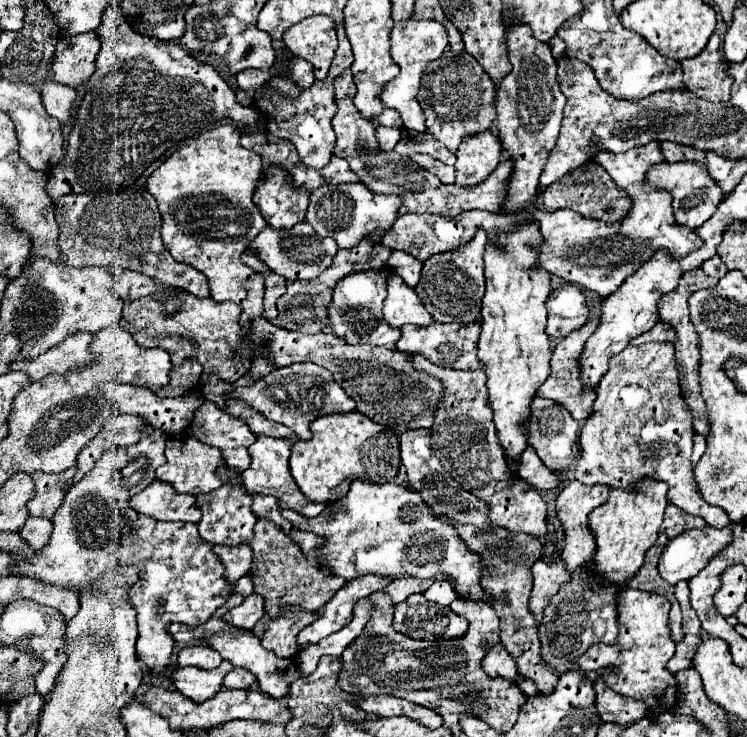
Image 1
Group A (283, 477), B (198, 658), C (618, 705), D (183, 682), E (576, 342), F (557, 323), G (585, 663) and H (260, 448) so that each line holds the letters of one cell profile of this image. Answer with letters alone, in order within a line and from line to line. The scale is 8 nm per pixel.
A H
B
C
D
E
F
G

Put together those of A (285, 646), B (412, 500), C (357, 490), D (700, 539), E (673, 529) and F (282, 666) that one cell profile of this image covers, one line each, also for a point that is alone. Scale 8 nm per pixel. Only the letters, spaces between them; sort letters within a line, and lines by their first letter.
A
B C
D
E
F

